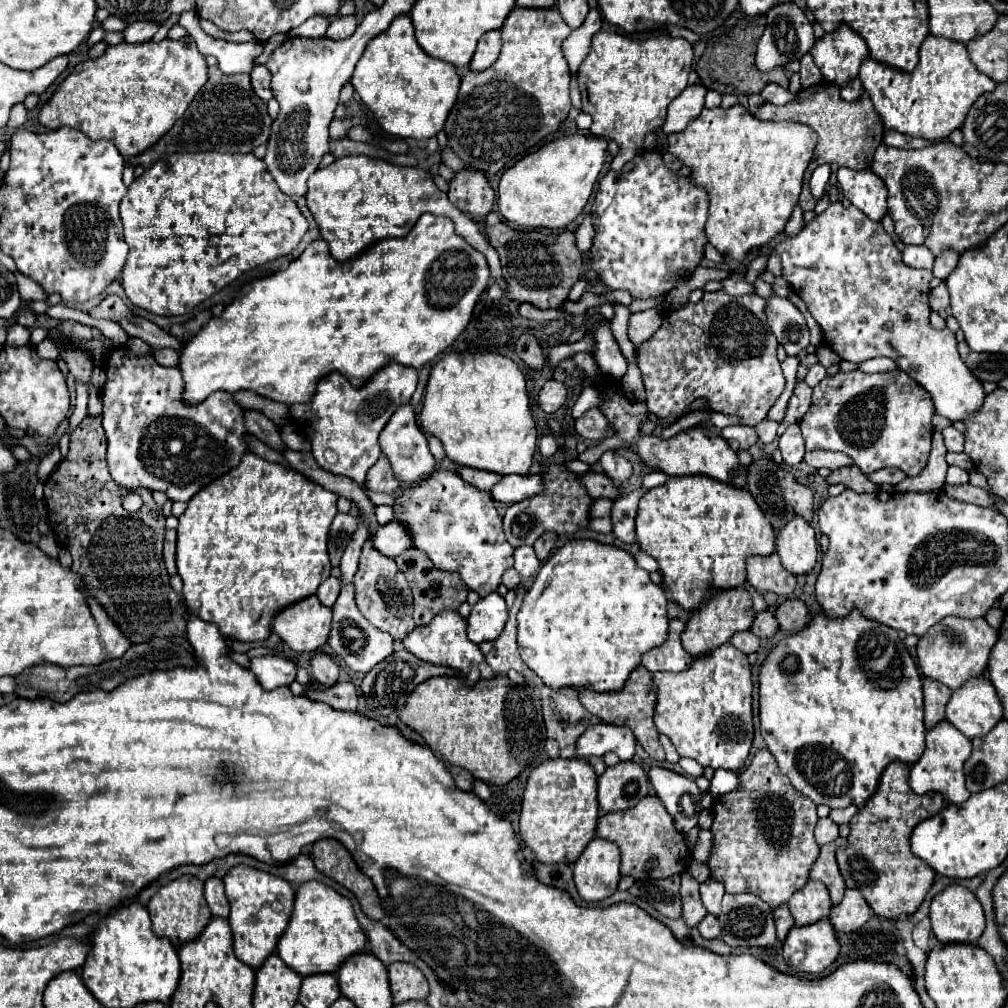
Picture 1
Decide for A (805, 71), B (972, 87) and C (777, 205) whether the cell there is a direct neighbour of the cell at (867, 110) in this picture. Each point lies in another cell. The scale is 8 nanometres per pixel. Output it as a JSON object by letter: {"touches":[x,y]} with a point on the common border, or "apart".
{"A":{"touches":[811,85]},"B":{"touches":[874,107]},"C":{"touches":[798,122]}}

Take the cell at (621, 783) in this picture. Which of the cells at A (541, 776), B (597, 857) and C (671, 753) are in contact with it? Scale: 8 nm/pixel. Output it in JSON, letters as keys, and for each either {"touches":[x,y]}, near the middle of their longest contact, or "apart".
{"A":{"touches":[597,795]},"B":"apart","C":"apart"}

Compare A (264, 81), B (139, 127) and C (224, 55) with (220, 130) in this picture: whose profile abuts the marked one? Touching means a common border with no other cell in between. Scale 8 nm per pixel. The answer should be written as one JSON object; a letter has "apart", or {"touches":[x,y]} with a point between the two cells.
{"A":{"touches":[254,90]},"B":{"touches":[176,121]},"C":{"touches":[231,74]}}

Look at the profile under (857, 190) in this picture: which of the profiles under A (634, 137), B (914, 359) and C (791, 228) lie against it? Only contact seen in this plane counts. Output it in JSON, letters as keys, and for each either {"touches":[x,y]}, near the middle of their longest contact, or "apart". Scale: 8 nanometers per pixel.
{"A":"apart","B":{"touches":[864,213]},"C":"apart"}

